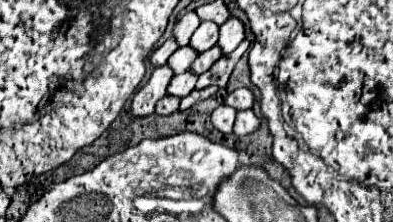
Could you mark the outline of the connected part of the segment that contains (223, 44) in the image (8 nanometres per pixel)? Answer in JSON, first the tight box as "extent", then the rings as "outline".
{"extent":[218,18,244,54],"outline":[[[228,18],[226,24],[220,26],[220,40],[218,46],[222,48],[222,54],[230,54],[238,48],[238,44],[244,40],[244,24],[238,18]]]}

